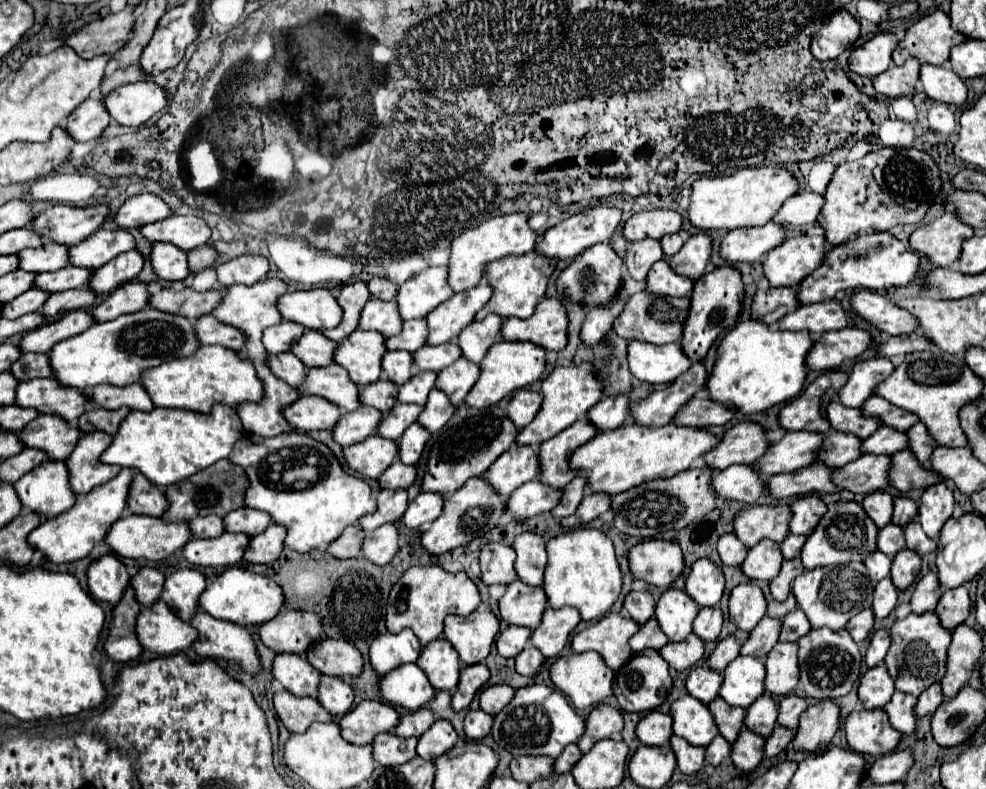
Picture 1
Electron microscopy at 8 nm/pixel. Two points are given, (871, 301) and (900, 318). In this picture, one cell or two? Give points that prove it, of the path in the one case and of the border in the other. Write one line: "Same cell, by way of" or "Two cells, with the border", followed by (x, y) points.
Same cell, by way of (881, 317)

